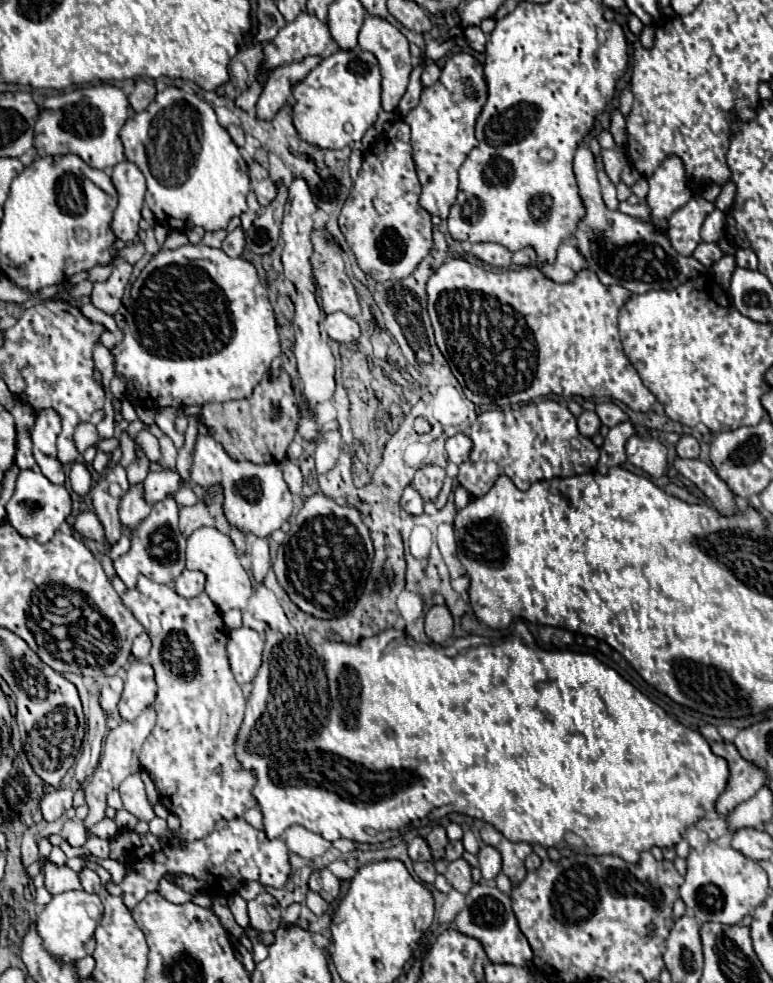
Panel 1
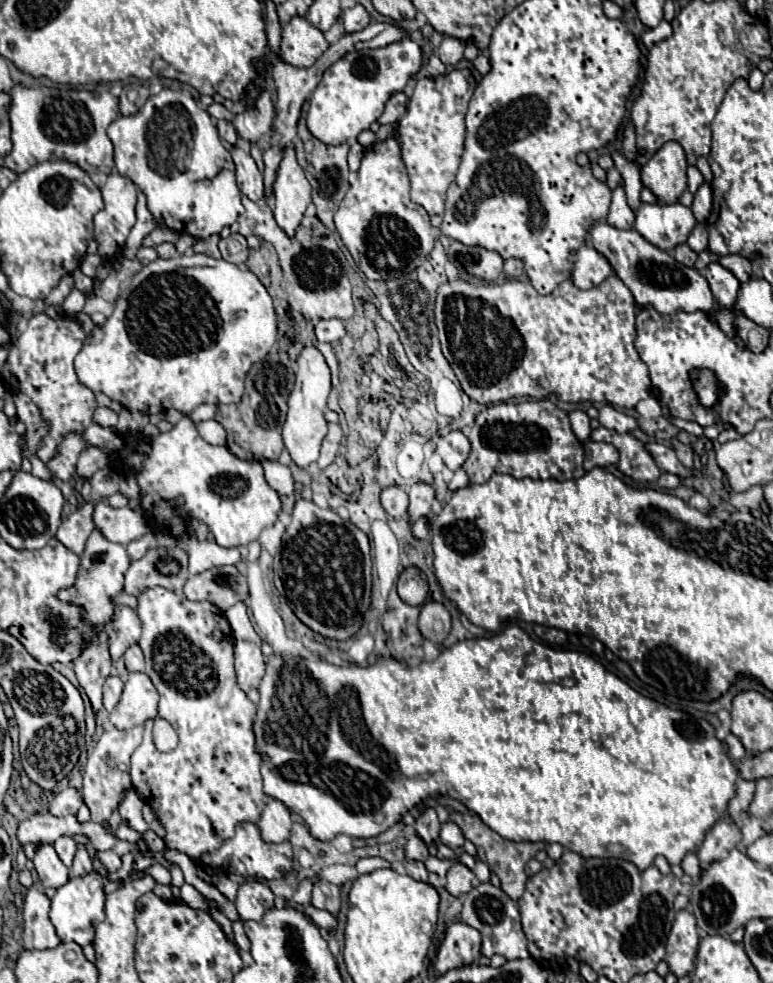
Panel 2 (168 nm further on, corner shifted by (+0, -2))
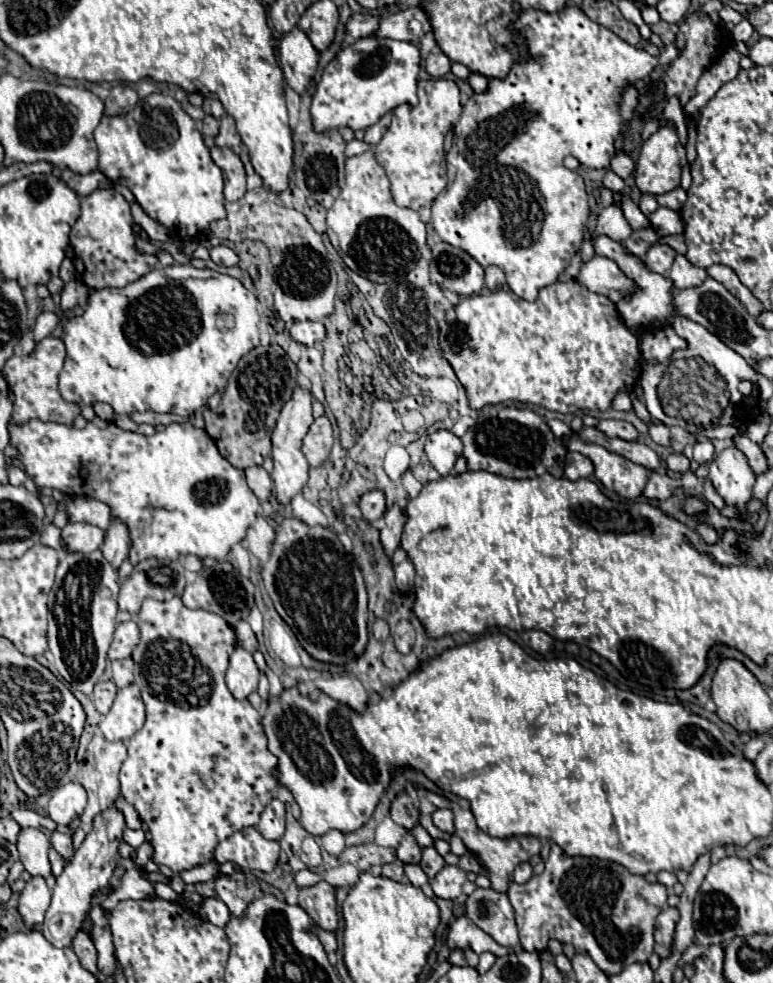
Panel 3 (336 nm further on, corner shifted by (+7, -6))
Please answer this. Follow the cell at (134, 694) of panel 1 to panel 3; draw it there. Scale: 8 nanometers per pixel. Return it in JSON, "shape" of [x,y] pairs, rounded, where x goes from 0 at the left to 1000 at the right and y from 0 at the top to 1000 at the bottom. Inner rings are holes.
{"shape":[[[177,697],[151,703],[149,715],[136,731],[128,736],[138,754],[164,754],[188,736],[188,719]]]}

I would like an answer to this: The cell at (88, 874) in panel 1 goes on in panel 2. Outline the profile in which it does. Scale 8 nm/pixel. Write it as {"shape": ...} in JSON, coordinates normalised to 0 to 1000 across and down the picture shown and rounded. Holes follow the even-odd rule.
{"shape":[[[101,860],[101,866],[96,870],[96,880],[93,880],[93,892],[111,890],[111,886],[119,886],[119,874],[111,868],[111,864],[106,860]]]}

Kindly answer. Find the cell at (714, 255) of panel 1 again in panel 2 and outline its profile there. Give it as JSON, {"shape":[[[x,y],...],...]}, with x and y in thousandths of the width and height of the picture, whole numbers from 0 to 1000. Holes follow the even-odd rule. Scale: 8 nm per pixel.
{"shape":[[[877,249],[872,253],[872,263],[880,266],[880,268],[885,268],[887,272],[895,272],[898,270],[898,263],[903,263],[903,257],[895,255],[890,249]]]}

